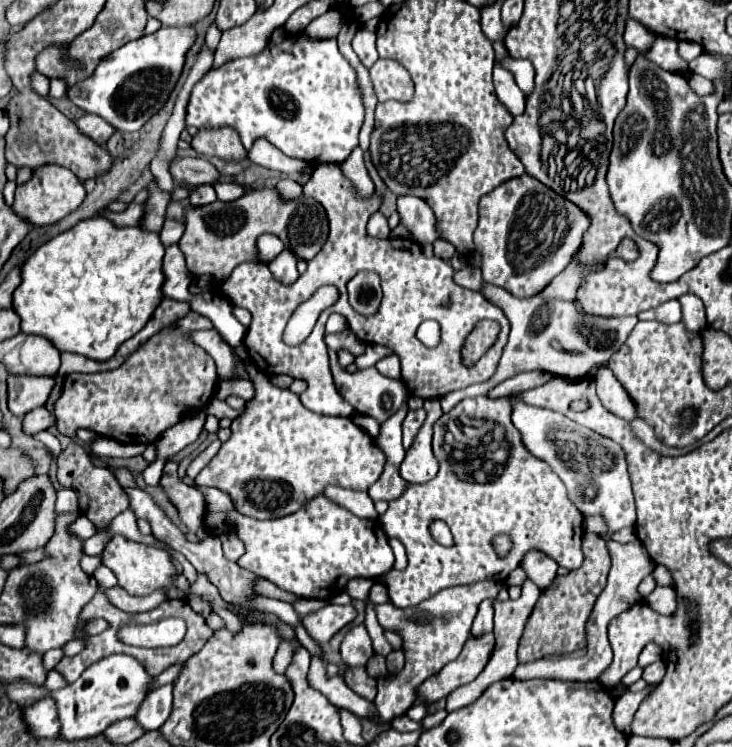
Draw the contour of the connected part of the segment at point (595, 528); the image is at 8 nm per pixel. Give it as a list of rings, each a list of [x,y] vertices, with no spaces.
[[[596,515],[586,517],[584,527],[586,527],[586,531],[592,531],[592,533],[596,533],[596,535],[600,535],[600,537],[604,537],[604,533],[608,533],[608,527],[606,527],[604,519],[602,519],[602,517],[596,517]]]

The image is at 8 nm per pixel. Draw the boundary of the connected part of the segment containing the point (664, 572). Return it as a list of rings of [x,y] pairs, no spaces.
[[[656,565],[656,569],[654,569],[654,579],[656,579],[658,585],[672,587],[672,575],[670,575],[670,571],[668,571],[664,565]]]

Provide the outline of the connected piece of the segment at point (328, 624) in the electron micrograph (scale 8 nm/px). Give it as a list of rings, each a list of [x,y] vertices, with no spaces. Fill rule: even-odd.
[[[336,605],[336,611],[334,607],[332,607],[332,613],[330,613],[330,607],[318,609],[316,615],[304,617],[302,623],[316,643],[326,643],[332,639],[334,633],[338,633],[354,617],[356,617],[356,611],[352,605]]]

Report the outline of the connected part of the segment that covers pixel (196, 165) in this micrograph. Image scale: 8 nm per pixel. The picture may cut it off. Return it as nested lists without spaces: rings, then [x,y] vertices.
[[[182,157],[170,161],[174,185],[212,185],[218,179],[216,167],[202,157]]]

